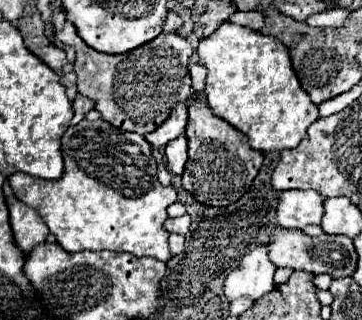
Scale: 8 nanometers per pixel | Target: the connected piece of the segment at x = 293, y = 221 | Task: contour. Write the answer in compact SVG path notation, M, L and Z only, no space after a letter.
M284 190L276 192L276 222L282 228L304 228L308 224L320 224L324 216L324 198L312 190Z

